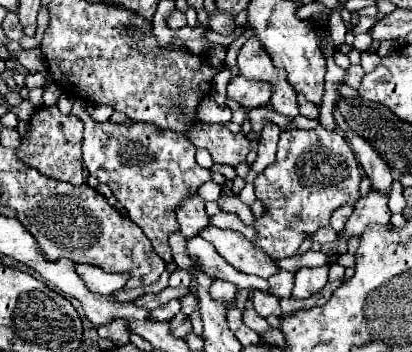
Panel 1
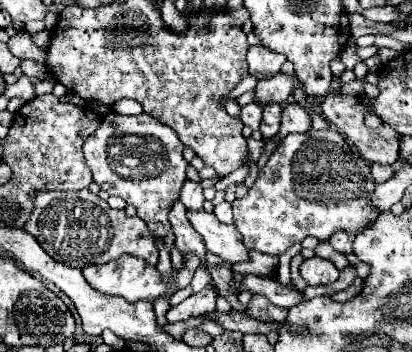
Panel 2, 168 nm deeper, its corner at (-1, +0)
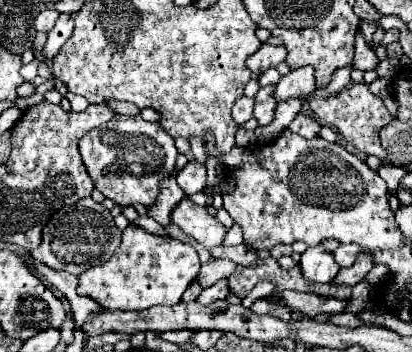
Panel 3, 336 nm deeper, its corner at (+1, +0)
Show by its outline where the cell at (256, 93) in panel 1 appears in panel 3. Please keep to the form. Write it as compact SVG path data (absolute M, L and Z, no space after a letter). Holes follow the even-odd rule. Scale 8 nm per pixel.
M303 66L297 70L291 70L287 76L281 76L281 80L275 84L275 100L287 100L291 96L303 96L315 90L315 78L313 78L313 68Z

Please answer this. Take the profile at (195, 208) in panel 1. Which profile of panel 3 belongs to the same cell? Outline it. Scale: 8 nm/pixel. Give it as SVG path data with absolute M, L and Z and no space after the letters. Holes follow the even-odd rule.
M191 160L183 170L179 170L177 174L177 184L179 188L187 194L193 196L197 192L203 192L205 188L205 166L199 164L197 160Z

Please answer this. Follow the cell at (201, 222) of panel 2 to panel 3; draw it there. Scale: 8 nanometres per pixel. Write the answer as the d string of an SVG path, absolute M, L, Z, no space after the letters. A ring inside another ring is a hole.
M183 198L175 206L175 210L171 214L171 220L185 234L195 238L199 244L203 244L209 250L217 248L217 246L223 246L223 242L225 242L227 228L215 216L209 216L203 206L197 206L189 198Z

